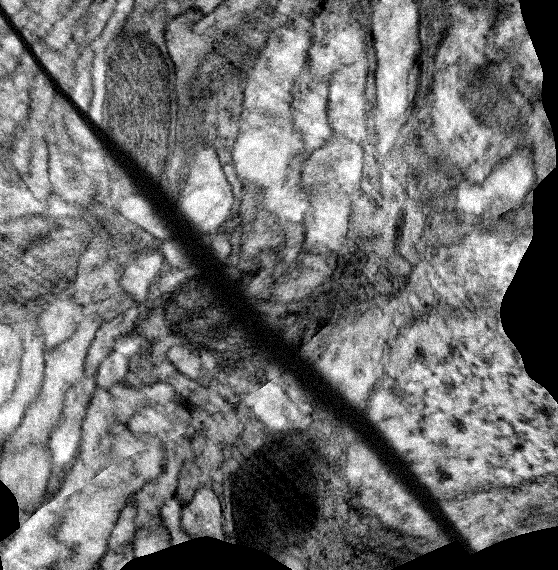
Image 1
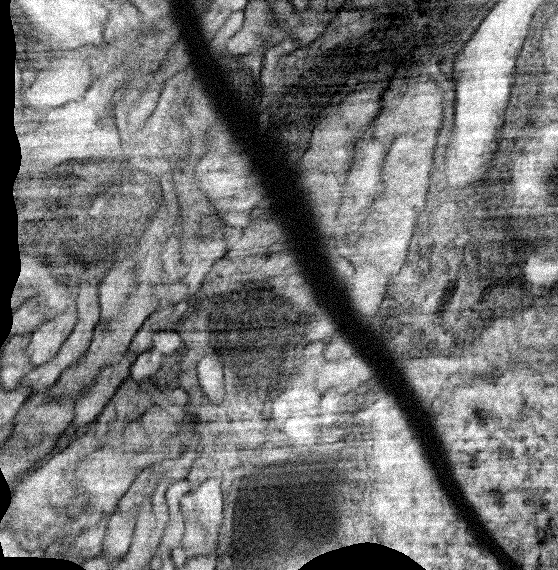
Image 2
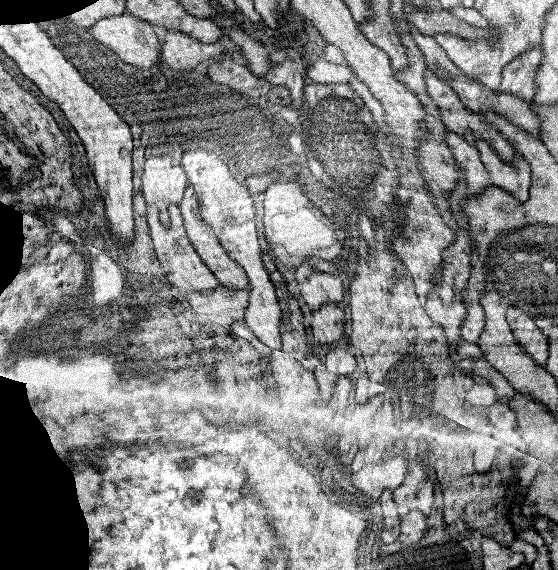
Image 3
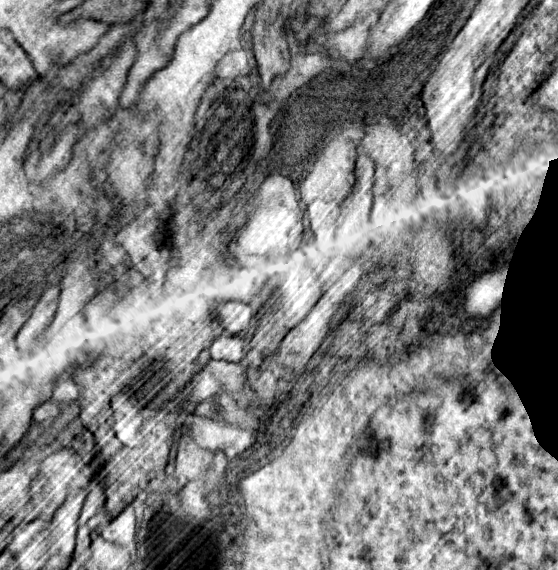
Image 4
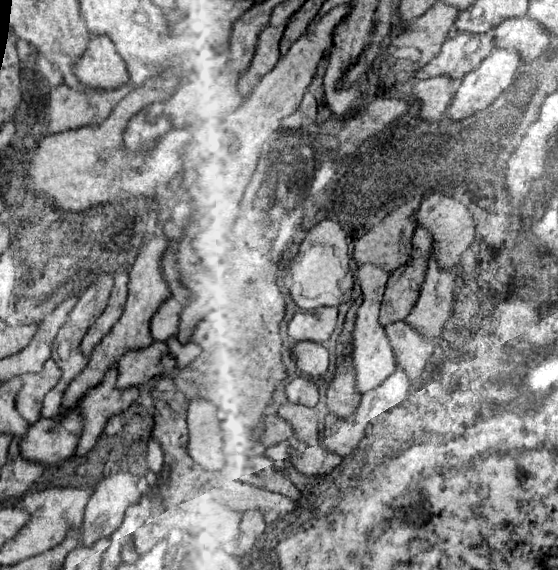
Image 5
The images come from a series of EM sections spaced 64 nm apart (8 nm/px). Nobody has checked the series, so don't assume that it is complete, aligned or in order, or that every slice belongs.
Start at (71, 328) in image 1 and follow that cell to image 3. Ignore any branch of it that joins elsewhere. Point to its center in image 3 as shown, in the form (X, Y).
(524, 327)

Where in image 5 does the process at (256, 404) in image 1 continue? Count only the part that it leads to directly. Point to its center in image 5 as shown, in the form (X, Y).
(223, 569)

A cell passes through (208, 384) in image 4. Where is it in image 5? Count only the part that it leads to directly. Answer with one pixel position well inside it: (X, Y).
(273, 431)

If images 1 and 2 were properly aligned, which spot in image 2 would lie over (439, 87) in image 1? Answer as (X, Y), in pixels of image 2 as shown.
(516, 169)

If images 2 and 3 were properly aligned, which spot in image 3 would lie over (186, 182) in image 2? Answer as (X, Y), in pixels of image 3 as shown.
(464, 252)

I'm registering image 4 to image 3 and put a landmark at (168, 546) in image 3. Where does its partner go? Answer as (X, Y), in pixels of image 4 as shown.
(452, 509)

